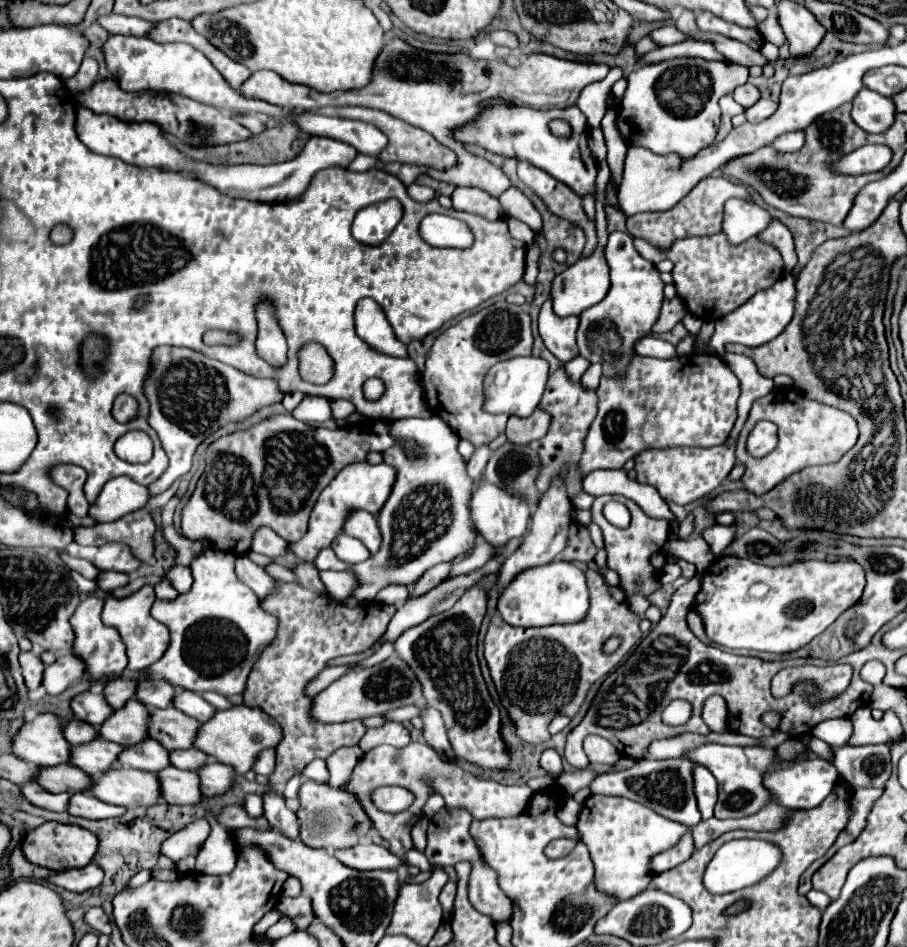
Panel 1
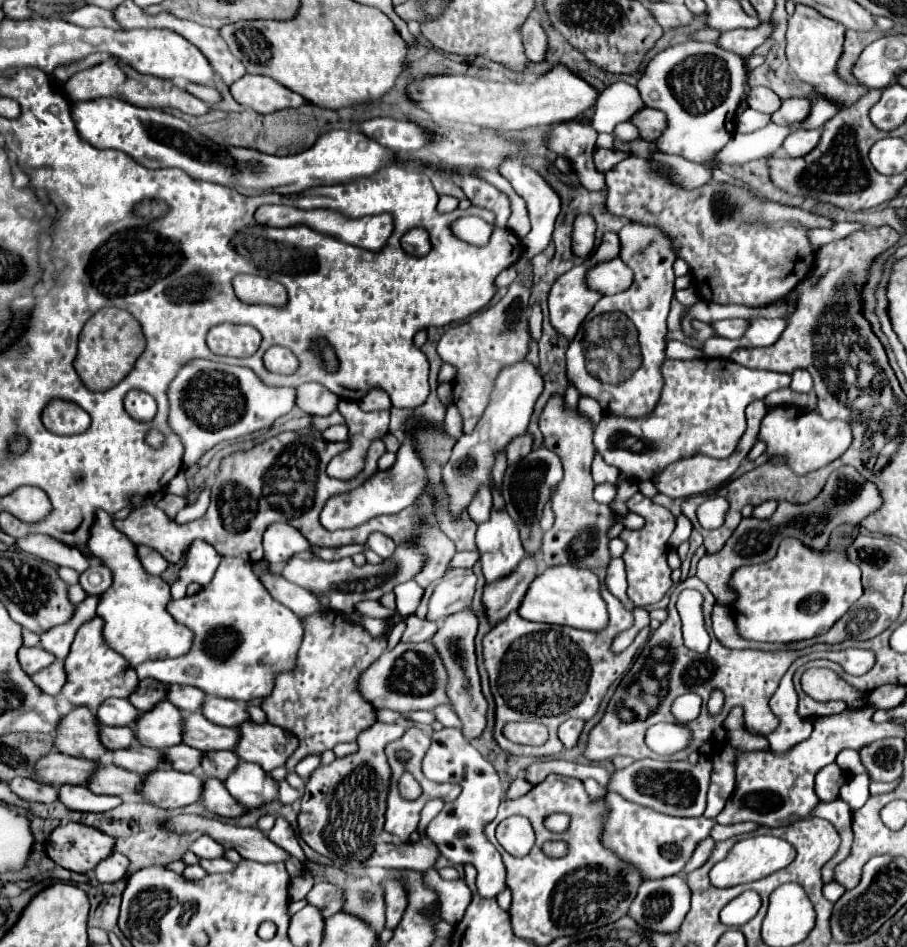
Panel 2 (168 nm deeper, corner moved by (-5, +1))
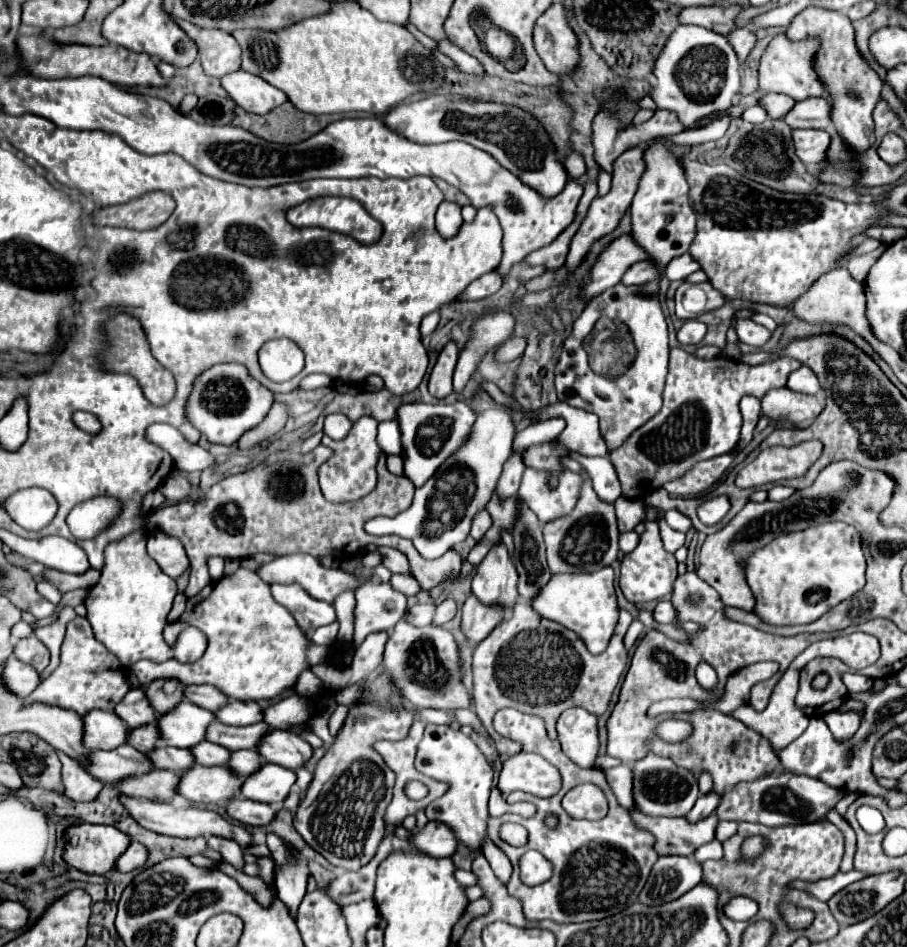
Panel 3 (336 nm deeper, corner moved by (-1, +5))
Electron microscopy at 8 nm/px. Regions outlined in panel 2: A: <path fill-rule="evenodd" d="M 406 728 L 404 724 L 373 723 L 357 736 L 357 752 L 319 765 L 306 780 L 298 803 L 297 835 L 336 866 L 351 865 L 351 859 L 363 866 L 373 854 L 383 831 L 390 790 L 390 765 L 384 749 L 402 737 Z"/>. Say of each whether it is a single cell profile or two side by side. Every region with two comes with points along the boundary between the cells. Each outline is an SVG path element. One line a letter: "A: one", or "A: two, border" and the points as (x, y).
A: one

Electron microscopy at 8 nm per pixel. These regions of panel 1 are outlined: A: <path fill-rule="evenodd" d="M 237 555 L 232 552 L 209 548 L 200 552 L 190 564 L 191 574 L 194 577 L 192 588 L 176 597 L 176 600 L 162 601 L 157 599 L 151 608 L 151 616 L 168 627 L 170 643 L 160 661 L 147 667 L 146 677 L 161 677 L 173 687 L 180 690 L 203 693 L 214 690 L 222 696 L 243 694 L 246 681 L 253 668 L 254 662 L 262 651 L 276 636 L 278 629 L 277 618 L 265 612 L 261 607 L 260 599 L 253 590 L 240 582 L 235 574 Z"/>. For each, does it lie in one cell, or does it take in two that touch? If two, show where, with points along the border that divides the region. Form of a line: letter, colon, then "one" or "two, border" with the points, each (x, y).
A: one

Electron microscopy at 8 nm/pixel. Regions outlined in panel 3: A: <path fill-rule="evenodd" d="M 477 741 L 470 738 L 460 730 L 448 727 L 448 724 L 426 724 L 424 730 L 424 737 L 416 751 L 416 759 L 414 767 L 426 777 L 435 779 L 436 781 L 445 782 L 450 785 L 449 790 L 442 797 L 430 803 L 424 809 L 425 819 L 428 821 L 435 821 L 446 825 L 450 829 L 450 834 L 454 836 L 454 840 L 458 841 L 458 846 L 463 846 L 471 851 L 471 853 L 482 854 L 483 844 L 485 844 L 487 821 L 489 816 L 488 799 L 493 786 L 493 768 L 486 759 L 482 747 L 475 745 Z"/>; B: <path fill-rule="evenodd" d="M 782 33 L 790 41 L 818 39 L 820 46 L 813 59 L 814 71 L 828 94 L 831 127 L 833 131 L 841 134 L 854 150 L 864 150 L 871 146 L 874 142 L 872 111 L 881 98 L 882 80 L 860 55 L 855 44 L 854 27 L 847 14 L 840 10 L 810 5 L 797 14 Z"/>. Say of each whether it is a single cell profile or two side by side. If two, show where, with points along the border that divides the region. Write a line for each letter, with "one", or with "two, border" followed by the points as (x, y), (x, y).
A: one
B: one

